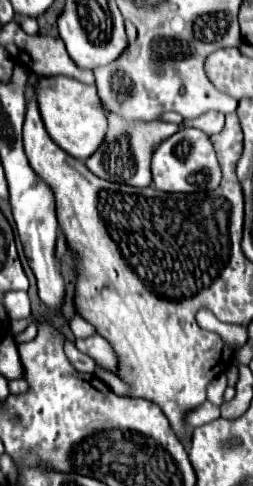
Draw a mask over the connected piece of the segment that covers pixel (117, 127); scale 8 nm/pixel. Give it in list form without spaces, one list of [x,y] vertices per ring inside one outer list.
[[[108,112],[108,136],[104,142],[104,148],[96,152],[96,156],[86,160],[86,166],[100,178],[112,180],[112,182],[122,182],[122,178],[130,178],[130,186],[150,186],[152,176],[150,176],[150,156],[154,148],[178,132],[178,124],[172,122],[156,122],[156,124],[124,124],[118,116],[112,116]]]

